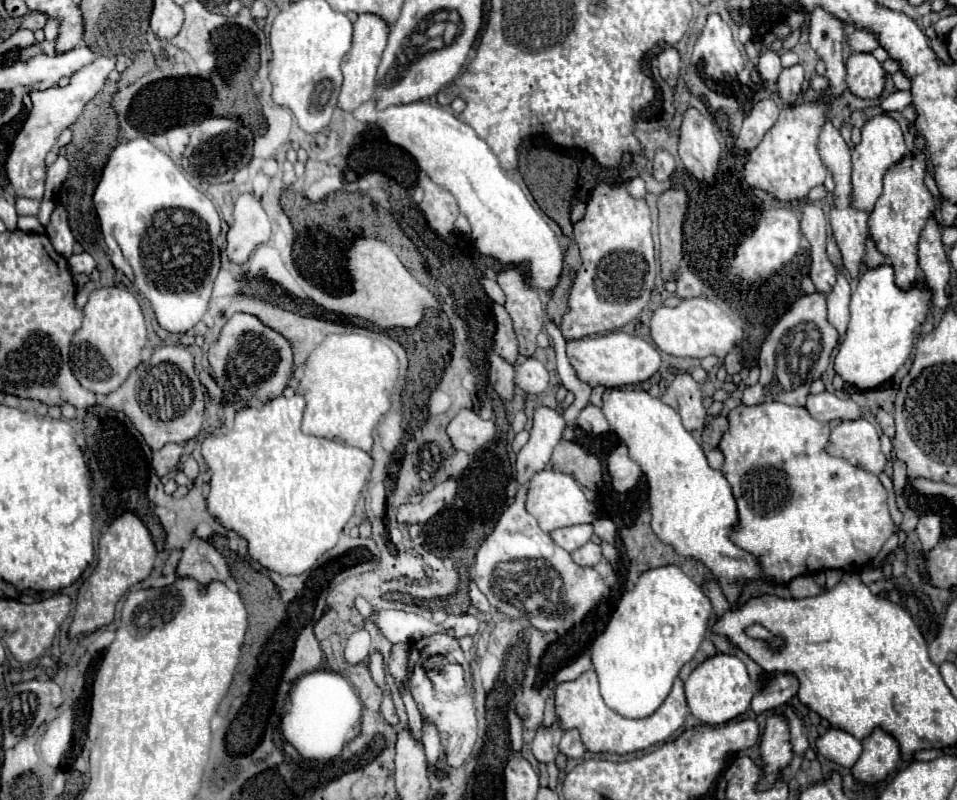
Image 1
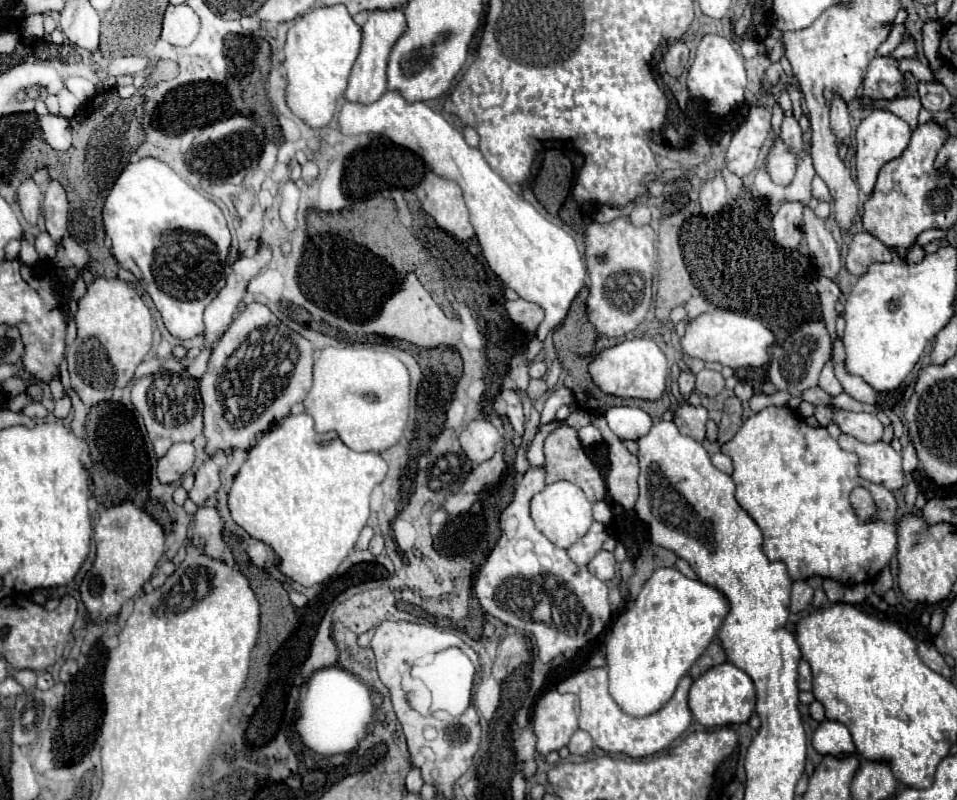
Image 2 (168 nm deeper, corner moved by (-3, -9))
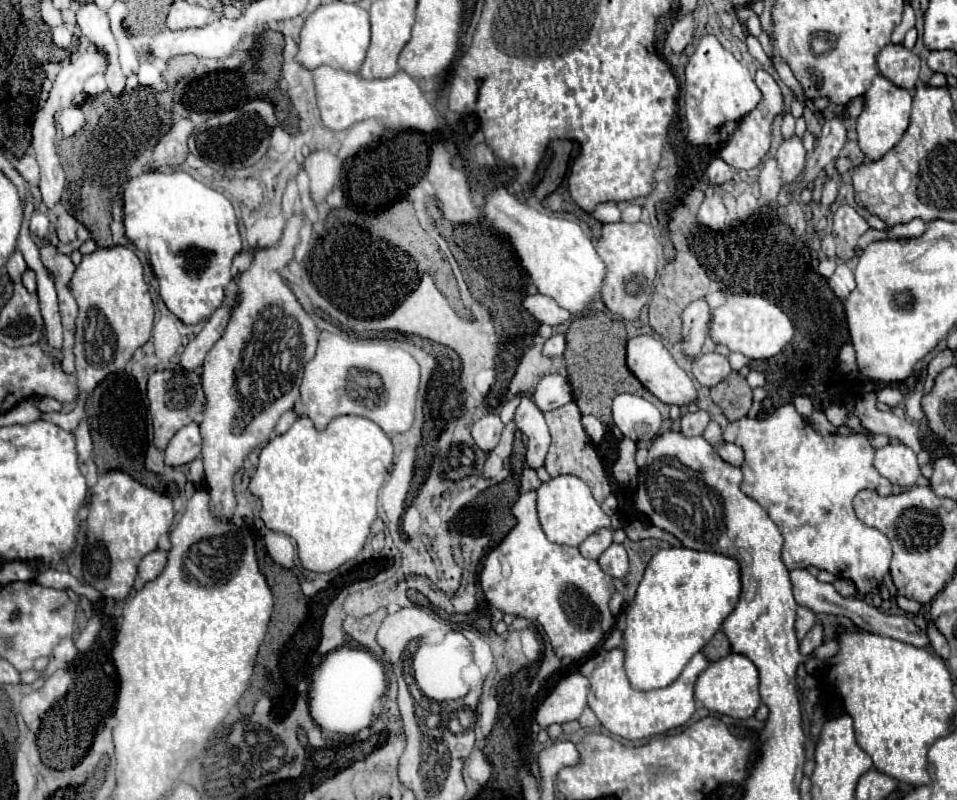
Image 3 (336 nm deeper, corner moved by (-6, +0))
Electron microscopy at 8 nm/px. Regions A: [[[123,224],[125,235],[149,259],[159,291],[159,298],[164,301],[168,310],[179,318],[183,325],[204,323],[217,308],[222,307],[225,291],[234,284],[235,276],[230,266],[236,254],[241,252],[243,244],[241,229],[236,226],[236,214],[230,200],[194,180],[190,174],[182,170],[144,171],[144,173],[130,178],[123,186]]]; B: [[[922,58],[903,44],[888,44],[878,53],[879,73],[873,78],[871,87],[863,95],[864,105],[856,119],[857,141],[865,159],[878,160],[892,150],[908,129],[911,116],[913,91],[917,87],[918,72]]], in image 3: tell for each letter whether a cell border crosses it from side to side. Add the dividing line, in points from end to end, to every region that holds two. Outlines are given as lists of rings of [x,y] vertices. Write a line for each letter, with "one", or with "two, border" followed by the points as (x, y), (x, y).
A: one
B: two, border (879, 73), (895, 83), (911, 92)

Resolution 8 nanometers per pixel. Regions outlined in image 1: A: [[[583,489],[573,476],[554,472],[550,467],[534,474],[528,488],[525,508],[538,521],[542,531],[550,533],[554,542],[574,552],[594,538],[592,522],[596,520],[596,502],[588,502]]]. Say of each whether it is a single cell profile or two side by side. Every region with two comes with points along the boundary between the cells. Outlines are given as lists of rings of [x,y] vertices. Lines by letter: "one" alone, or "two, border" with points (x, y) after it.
A: two, border (591, 523), (577, 523), (575, 525), (557, 527), (550, 533)

